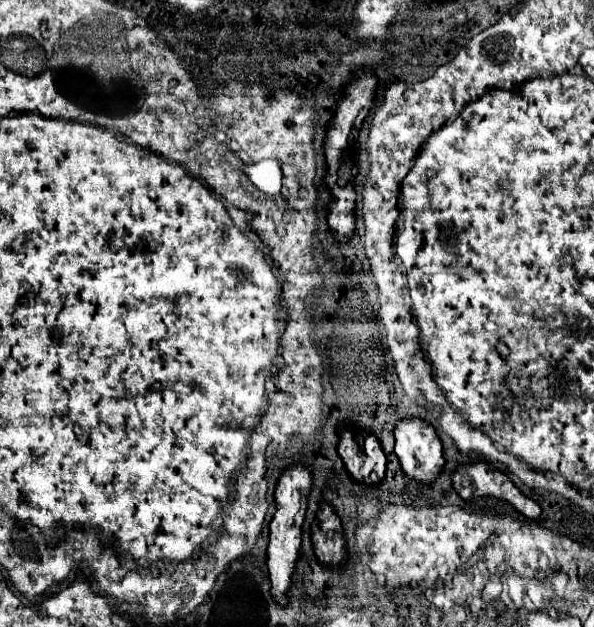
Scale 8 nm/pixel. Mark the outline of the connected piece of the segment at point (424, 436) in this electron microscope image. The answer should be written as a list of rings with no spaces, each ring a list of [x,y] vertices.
[[[409,418],[409,420],[399,420],[395,424],[393,434],[395,434],[395,454],[401,460],[403,472],[417,482],[425,482],[425,484],[433,482],[445,464],[443,446],[441,446],[441,440],[439,440],[435,428],[421,418]]]

